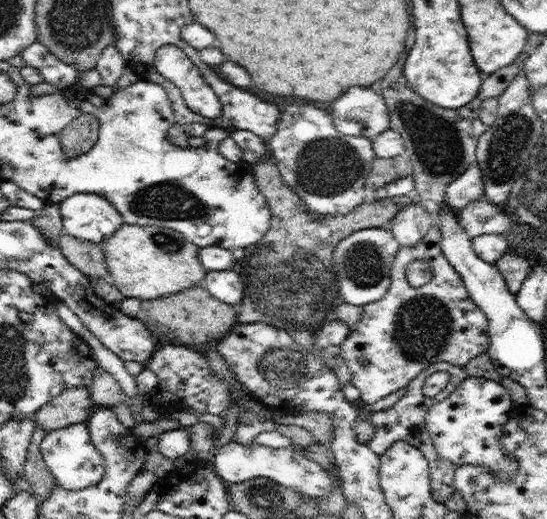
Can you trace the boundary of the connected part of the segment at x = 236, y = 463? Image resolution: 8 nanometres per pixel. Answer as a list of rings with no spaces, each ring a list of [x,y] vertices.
[[[256,439],[250,445],[242,445],[236,443],[236,440],[230,440],[215,453],[211,465],[226,484],[244,482],[262,475],[278,484],[293,488],[305,496],[320,499],[328,496],[328,493],[332,492],[335,487],[335,478],[332,474],[318,462],[304,456],[302,452],[288,448],[275,450],[268,448],[268,446],[260,446]]]

